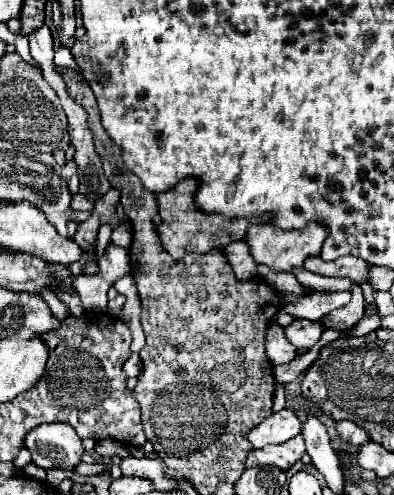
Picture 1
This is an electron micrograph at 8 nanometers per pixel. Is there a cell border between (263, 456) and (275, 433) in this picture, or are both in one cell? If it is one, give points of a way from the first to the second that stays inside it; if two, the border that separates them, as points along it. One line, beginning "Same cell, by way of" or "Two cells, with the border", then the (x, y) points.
Two cells, with the border (252, 448), (262, 449), (267, 445), (280, 445), (286, 443), (287, 441), (290, 441), (291, 439), (293, 439), (293, 437), (302, 434)

